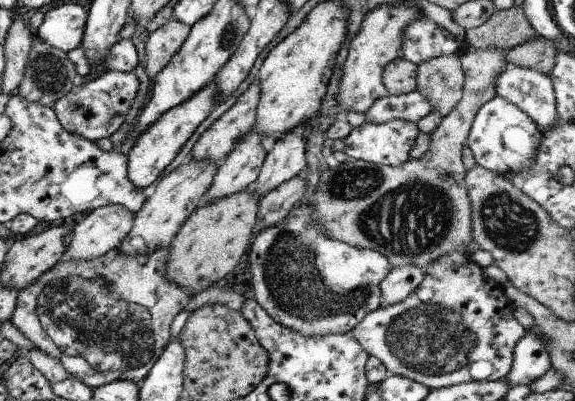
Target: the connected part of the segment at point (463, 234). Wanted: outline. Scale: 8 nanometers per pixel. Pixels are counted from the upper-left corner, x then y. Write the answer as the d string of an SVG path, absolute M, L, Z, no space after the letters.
M470 47L464 48L461 55L458 57L460 68L463 74L463 87L461 90L461 99L458 101L457 105L454 105L454 108L443 117L443 119L438 123L438 126L432 131L432 134L429 135L430 146L428 151L420 159L411 159L409 158L405 163L402 163L398 166L384 166L381 164L372 164L369 162L364 162L361 160L347 159L344 163L336 165L334 169L326 169L319 173L318 184L314 187L314 192L311 194L311 197L307 200L311 212L309 213L309 221L305 221L306 225L308 223L315 224L319 226L321 233L330 240L337 240L346 245L351 246L355 249L368 249L368 251L376 251L380 255L384 255L386 260L390 263L390 266L397 267L402 266L403 264L411 264L412 266L418 266L424 268L426 265L429 265L431 262L434 262L438 257L441 257L442 254L447 252L466 252L468 254L472 253L474 250L466 251L467 245L470 243L470 205L467 197L467 192L464 184L464 177L466 171L461 161L461 151L462 147L466 145L467 136L469 135L469 130L478 112L478 109L484 104L487 103L490 99L493 99L496 95L495 93L495 84L498 78L498 75L501 75L509 66L505 61L502 51L497 48L487 48L487 49L475 49Z

